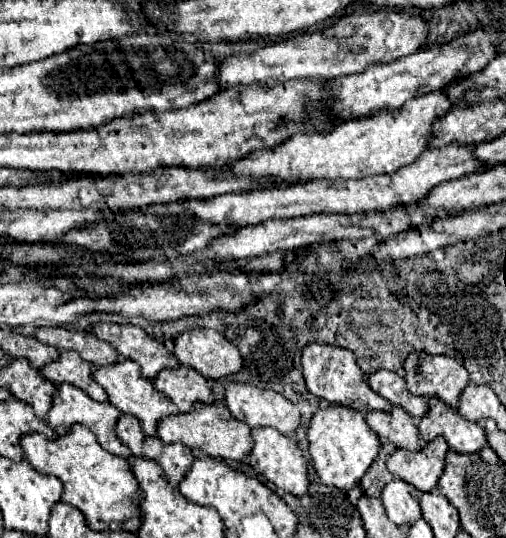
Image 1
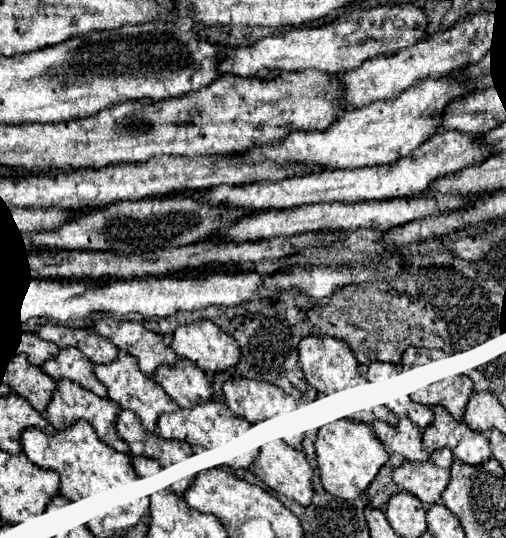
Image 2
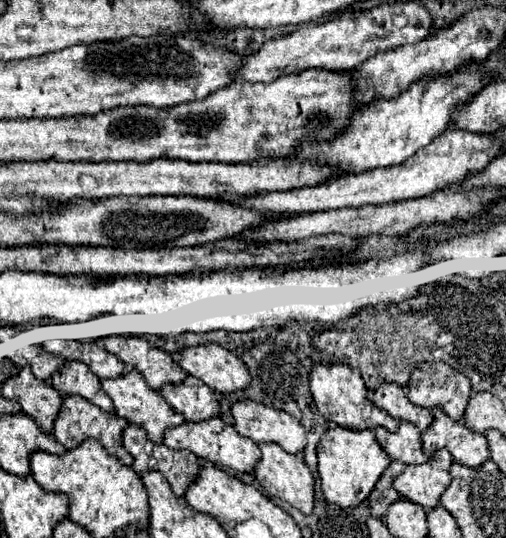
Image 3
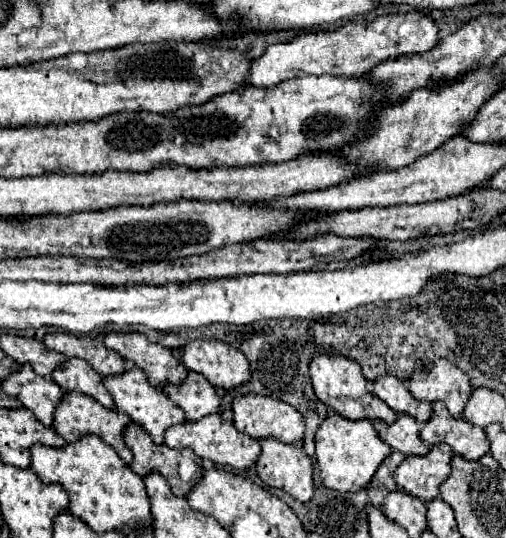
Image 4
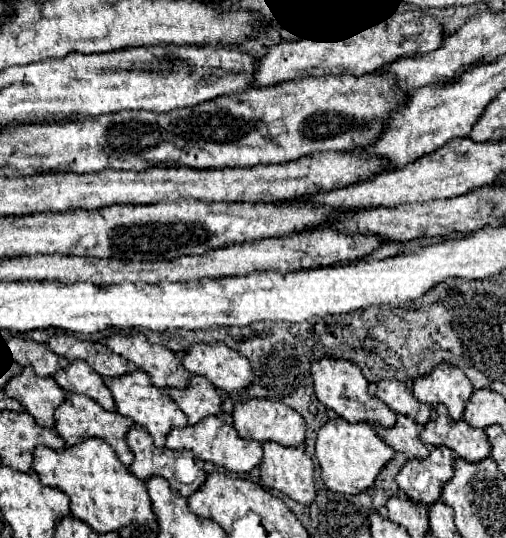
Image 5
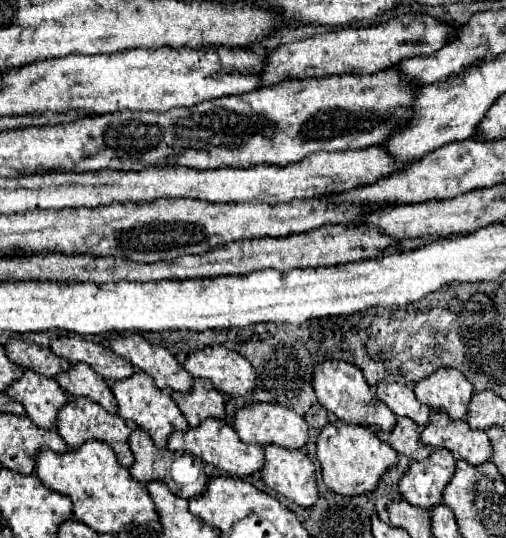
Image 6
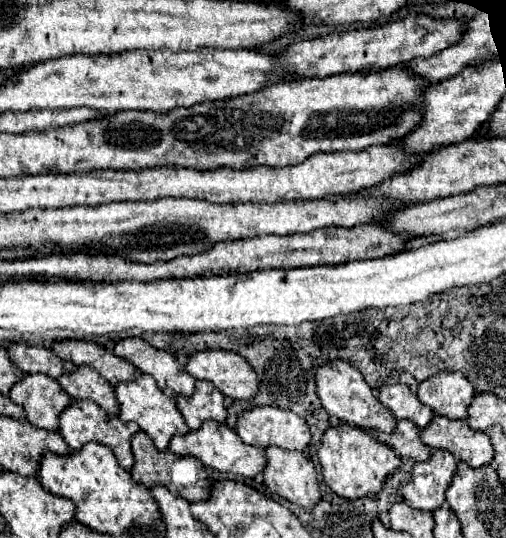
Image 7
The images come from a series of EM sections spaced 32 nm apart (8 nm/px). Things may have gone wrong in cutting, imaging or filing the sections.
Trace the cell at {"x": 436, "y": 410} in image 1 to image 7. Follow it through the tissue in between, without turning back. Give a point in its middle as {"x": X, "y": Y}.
{"x": 473, "y": 447}

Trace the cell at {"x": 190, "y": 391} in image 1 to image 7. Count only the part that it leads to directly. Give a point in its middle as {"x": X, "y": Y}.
{"x": 208, "y": 403}

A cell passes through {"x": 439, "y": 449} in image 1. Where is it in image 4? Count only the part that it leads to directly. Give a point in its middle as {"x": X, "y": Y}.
{"x": 419, "y": 476}

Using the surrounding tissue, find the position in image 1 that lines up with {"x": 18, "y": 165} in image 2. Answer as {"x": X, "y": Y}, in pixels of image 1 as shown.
{"x": 20, "y": 170}

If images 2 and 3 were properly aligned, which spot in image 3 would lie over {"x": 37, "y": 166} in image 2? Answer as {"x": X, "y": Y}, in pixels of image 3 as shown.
{"x": 36, "y": 157}

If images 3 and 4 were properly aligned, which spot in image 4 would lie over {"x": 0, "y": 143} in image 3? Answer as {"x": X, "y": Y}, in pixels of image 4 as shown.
{"x": 2, "y": 156}

